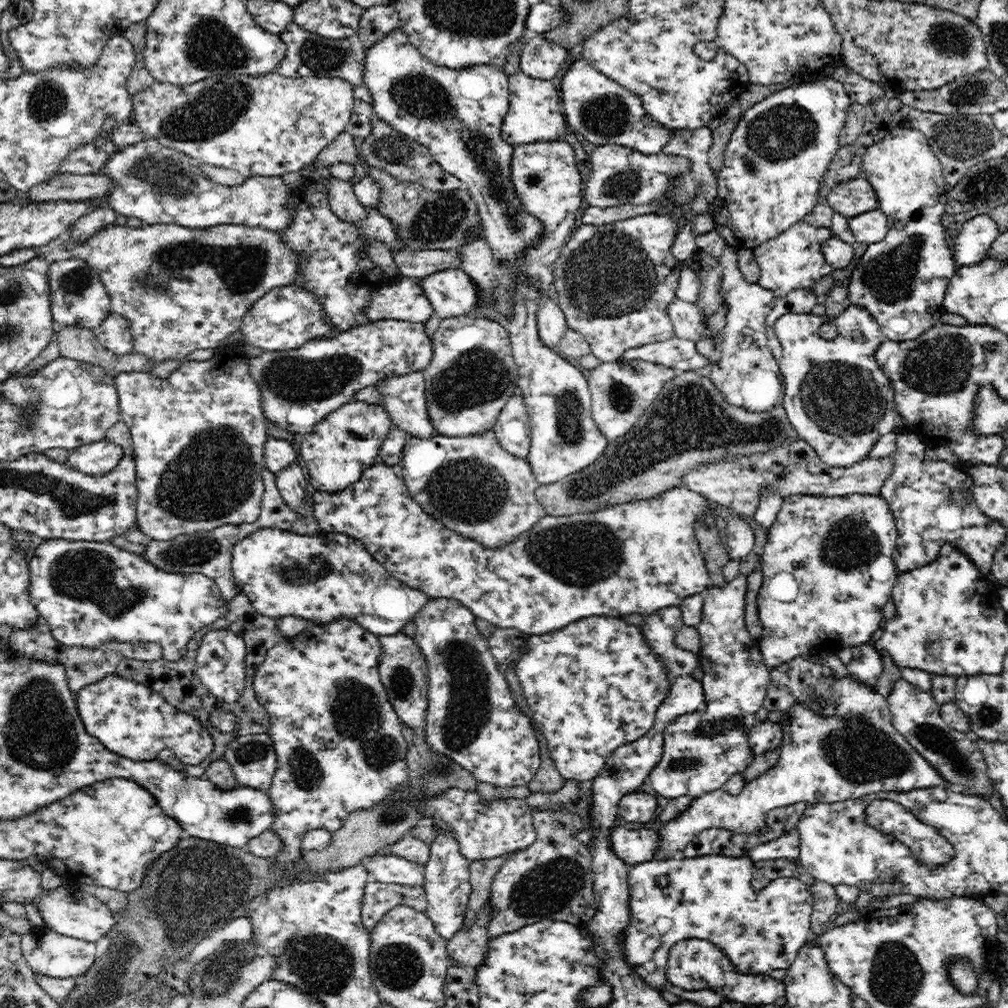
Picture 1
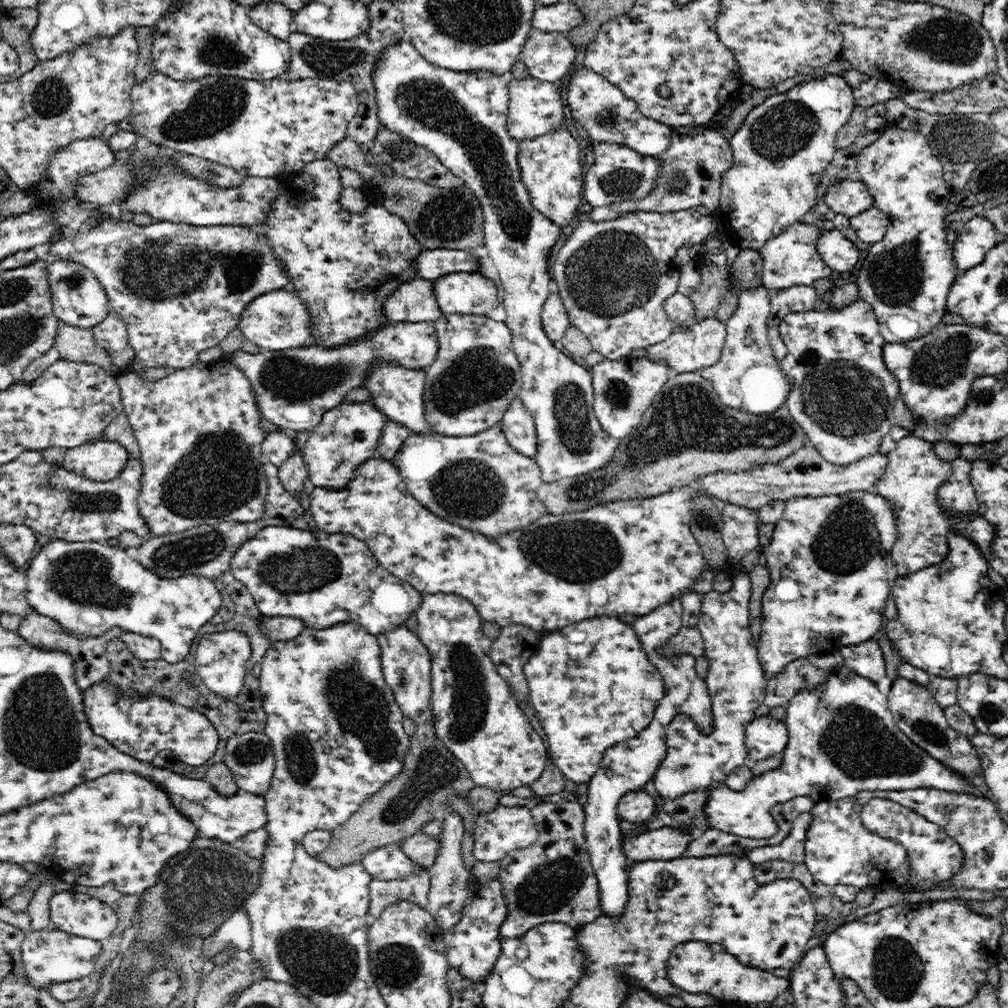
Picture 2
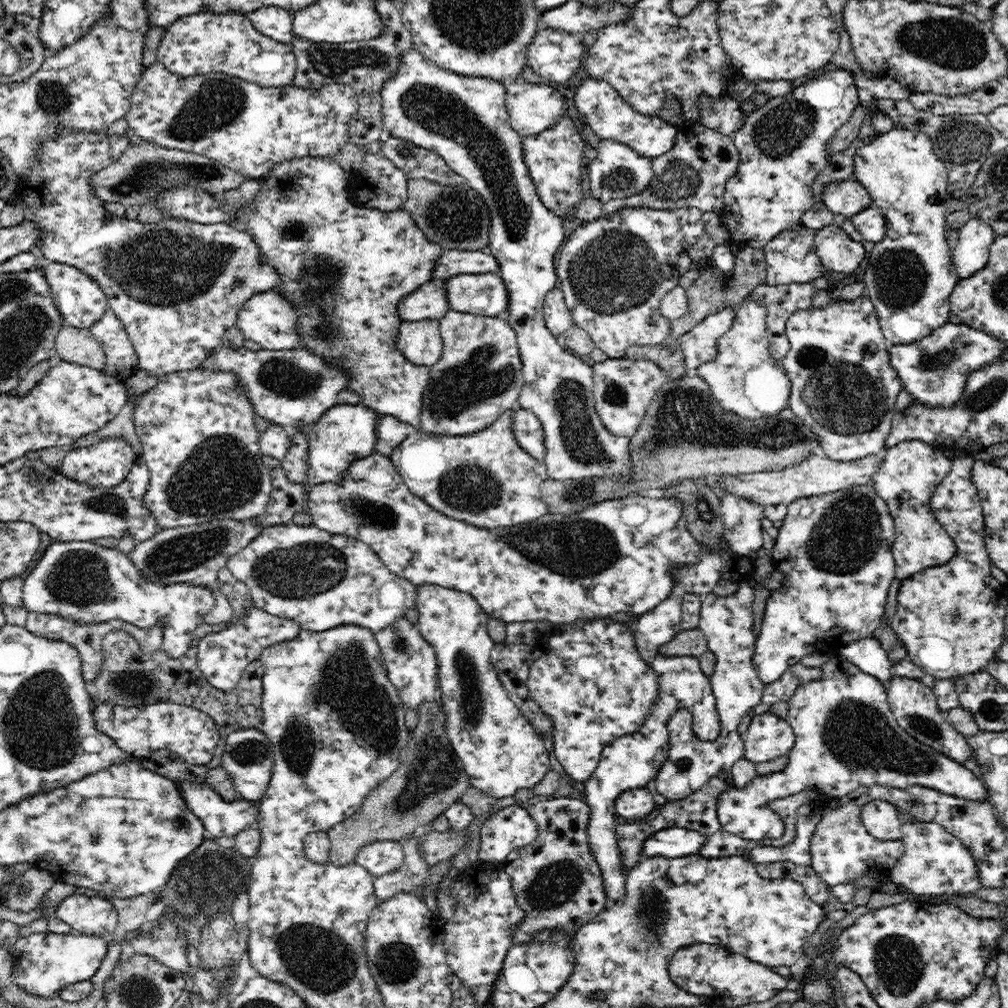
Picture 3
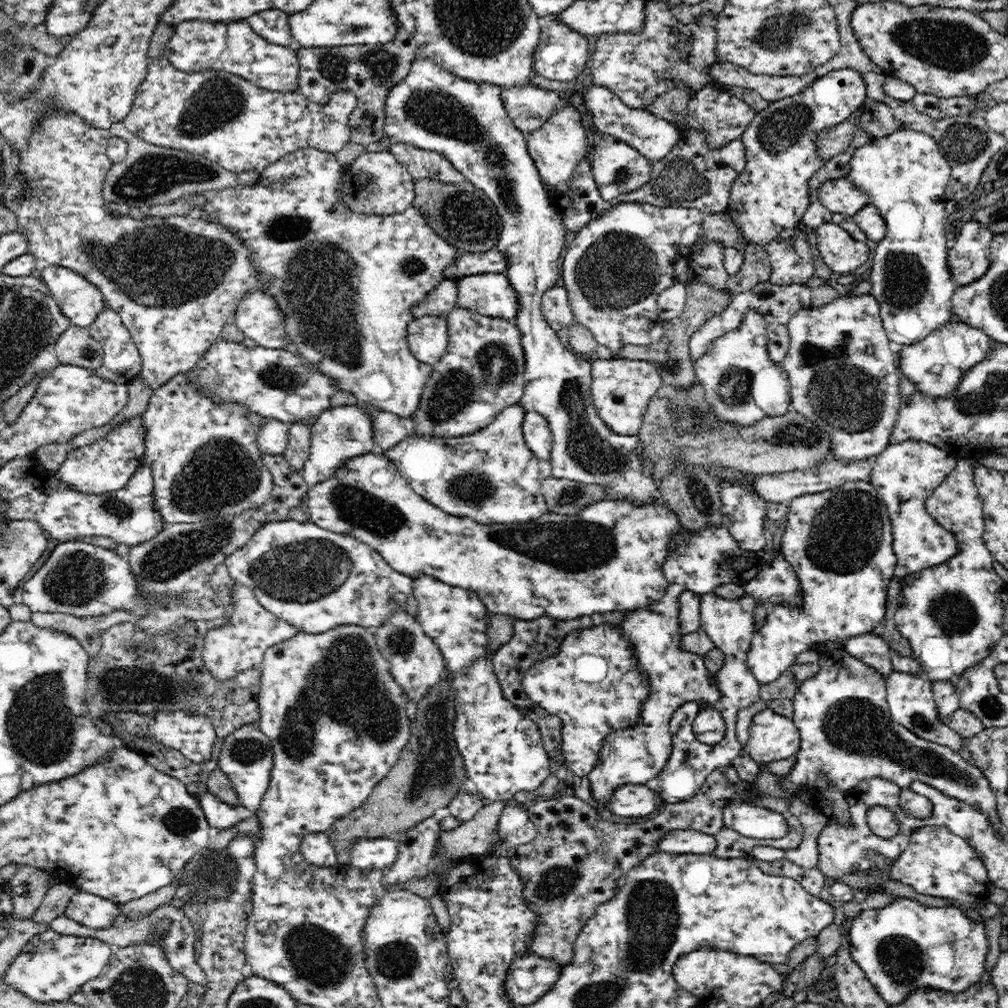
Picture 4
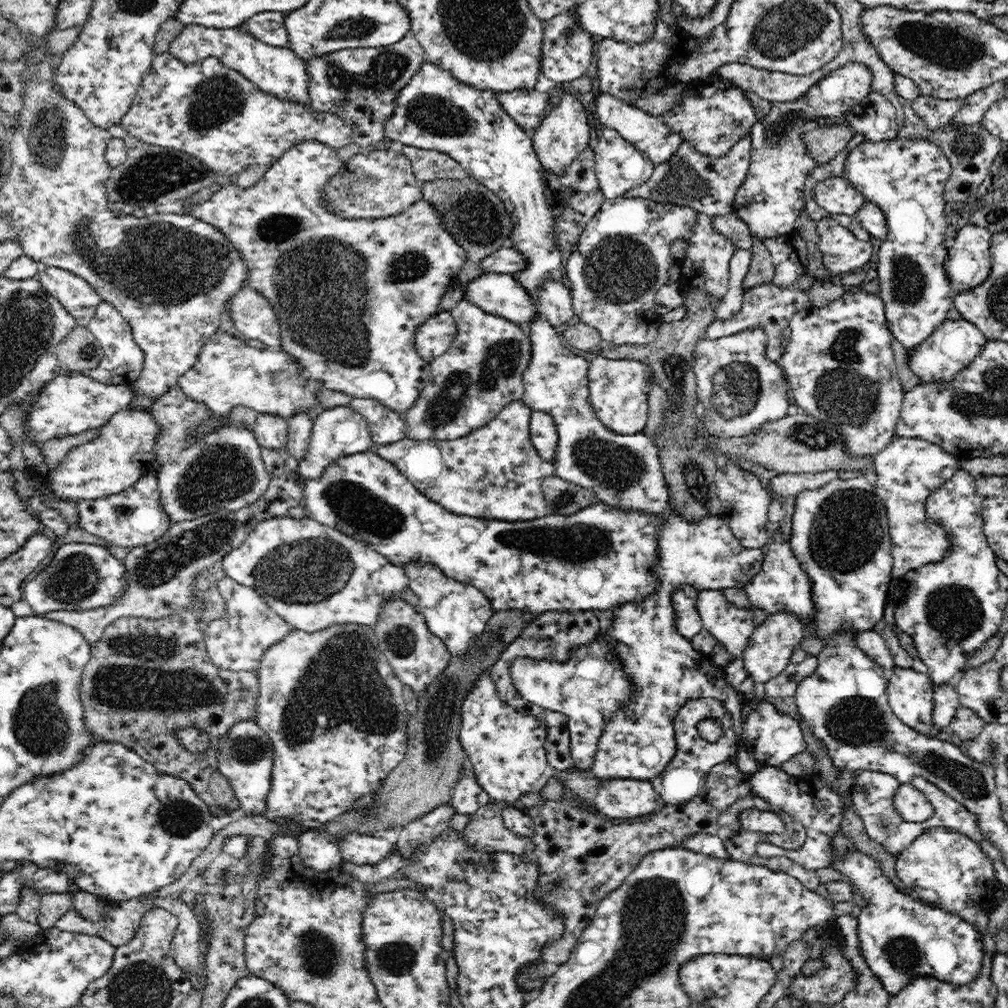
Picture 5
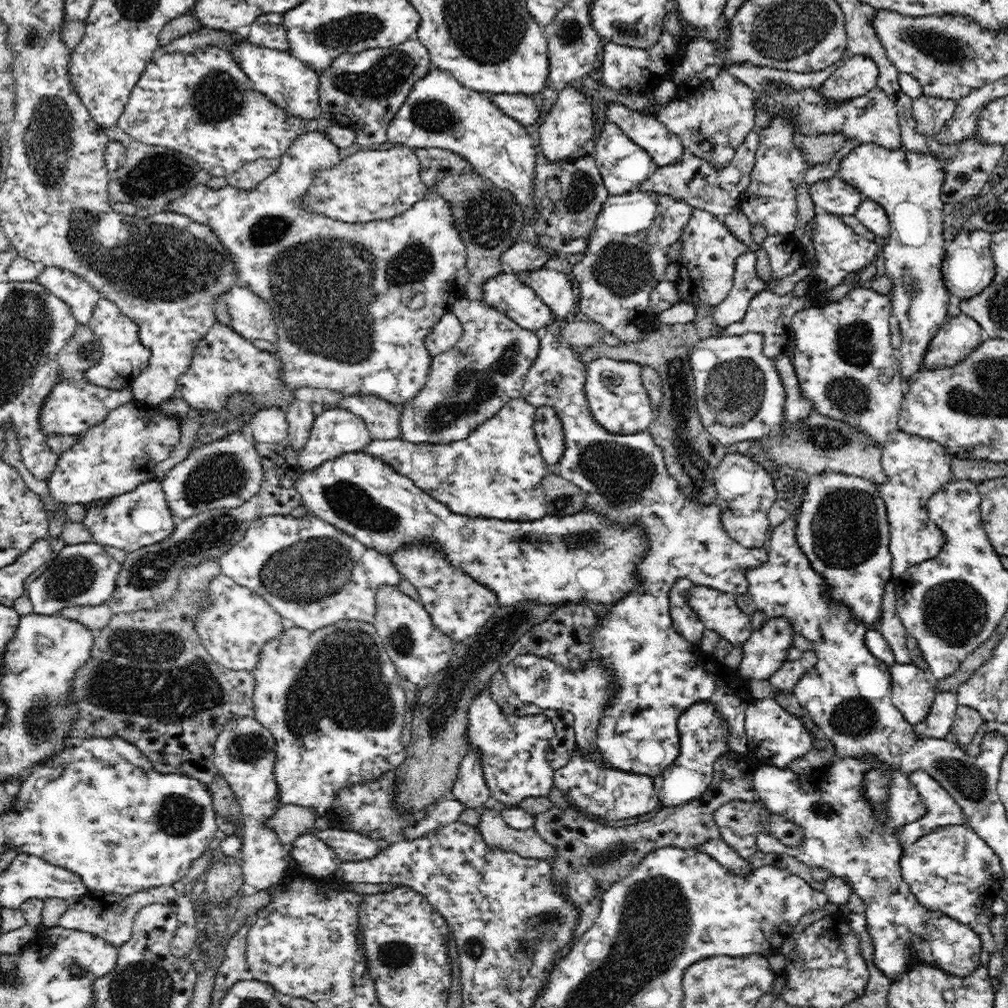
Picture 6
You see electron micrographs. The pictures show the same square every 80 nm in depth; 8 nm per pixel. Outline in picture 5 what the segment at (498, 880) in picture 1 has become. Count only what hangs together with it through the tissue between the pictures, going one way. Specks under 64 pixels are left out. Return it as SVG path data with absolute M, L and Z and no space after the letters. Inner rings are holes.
M734 757L710 769L699 795L684 804L665 804L660 814L654 814L646 822L614 824L611 819L593 813L572 796L546 801L542 805L524 808L524 811L532 817L535 824L533 838L536 852L528 852L520 856L520 859L532 860L532 865L540 864L540 888L536 888L536 892L540 892L544 900L548 900L550 909L564 914L563 935L556 939L556 944L548 943L548 948L544 948L544 962L564 964L583 930L595 918L600 900L624 883L646 854L664 848L678 848L684 844L684 840L688 840L688 836L717 835L730 859L787 873L814 892L822 884L815 871L806 870L787 857L758 856L756 848L759 842L770 842L779 848L798 850L805 844L807 835L800 821L752 792L751 773L740 769ZM744 807L778 813L784 821L785 831L780 835L746 832L735 816L737 809Z

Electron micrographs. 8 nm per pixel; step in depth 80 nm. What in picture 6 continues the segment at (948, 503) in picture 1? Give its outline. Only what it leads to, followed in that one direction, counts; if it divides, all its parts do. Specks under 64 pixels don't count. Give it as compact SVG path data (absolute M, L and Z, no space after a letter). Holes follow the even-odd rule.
M896 428L890 433L882 446L882 465L888 473L890 479L882 486L877 486L879 496L883 499L887 508L887 521L889 522L889 548L893 556L891 565L892 577L898 577L906 568L910 568L914 564L920 564L930 558L935 557L944 545L946 537L942 529L938 527L928 516L926 506L928 500L935 495L936 492L943 488L950 479L952 479L952 460L953 456L945 451L942 444L938 444L935 440L928 437L913 436L910 433L904 433L904 430Z

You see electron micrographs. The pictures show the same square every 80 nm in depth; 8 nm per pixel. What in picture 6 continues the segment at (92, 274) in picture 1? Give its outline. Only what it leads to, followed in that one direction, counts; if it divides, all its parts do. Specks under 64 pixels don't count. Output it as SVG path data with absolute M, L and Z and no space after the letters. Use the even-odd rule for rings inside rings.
M45 267L40 271L36 281L71 308L78 324L87 325L100 298L99 292L83 278L64 268Z

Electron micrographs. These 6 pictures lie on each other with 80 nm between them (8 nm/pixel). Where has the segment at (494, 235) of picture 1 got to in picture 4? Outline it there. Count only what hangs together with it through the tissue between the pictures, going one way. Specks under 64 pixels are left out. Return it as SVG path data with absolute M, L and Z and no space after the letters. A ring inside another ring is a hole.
M419 55L412 64L407 78L392 88L387 96L383 132L395 142L411 144L448 158L452 166L478 190L483 190L495 206L501 224L495 248L507 258L505 275L520 296L520 312L513 322L522 333L523 351L527 356L524 372L526 384L518 404L526 411L542 413L551 426L551 476L602 486L602 491L608 492L608 496L616 496L615 500L639 502L645 506L655 505L658 499L654 499L651 493L659 490L658 481L654 477L654 461L650 457L642 457L640 453L644 448L642 438L638 435L621 436L604 425L593 405L590 362L572 350L568 351L560 339L561 333L553 329L542 314L541 304L545 289L561 284L558 260L564 248L564 225L560 215L549 202L538 165L527 148L526 134L516 128L504 108L501 89L492 83L468 82Z

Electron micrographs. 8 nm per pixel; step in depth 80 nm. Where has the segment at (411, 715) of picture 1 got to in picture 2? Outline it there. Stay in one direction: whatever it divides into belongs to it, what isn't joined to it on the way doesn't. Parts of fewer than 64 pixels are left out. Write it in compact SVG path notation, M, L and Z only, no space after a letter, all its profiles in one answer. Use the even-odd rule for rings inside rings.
M404 624L397 625L389 632L377 636L381 648L381 663L383 664L383 677L390 686L395 701L400 710L408 718L420 716L431 704L433 685L431 684L431 653L428 652L420 638L410 631Z

